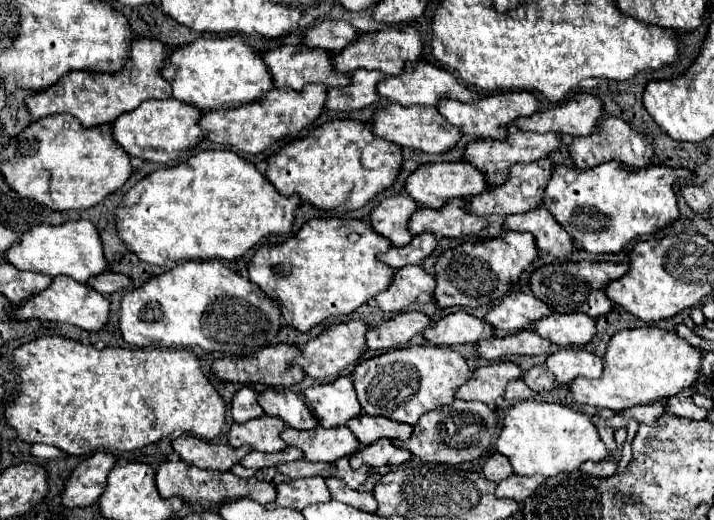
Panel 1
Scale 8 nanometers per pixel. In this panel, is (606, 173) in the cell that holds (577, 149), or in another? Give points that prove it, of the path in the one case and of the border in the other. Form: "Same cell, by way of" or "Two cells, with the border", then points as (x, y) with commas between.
Two cells, with the border (575, 166), (578, 169), (586, 170), (593, 169), (598, 165), (602, 165), (602, 163), (620, 162), (623, 166), (631, 167), (632, 169), (646, 168)

